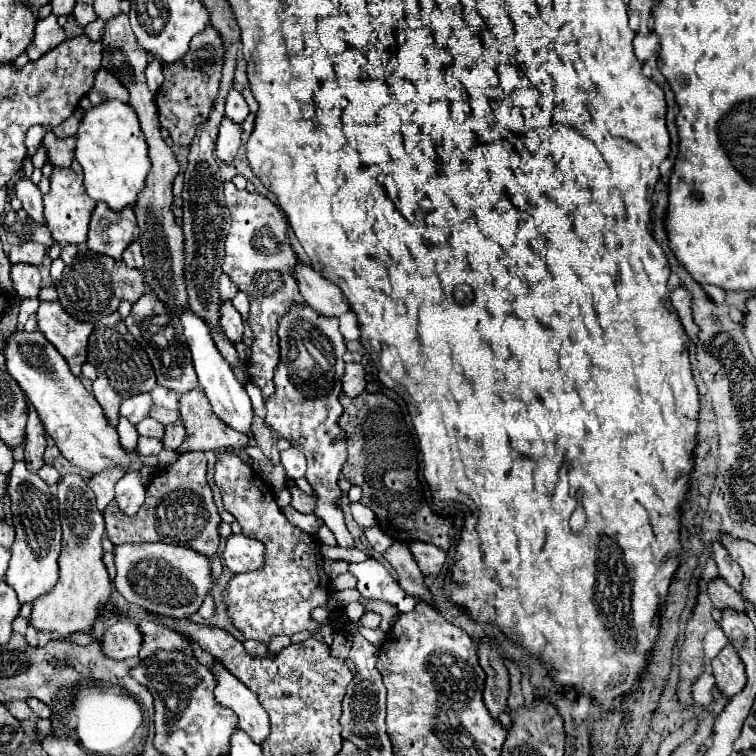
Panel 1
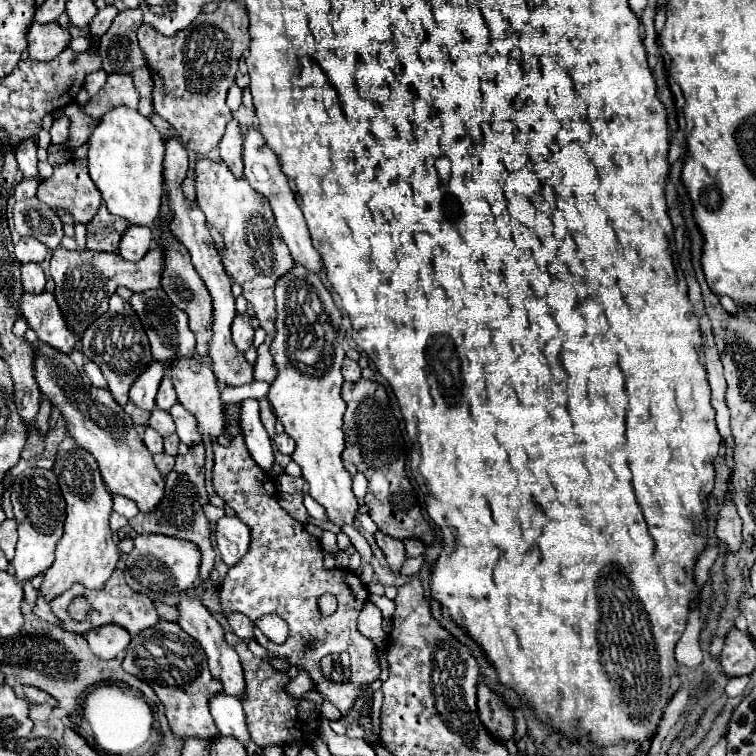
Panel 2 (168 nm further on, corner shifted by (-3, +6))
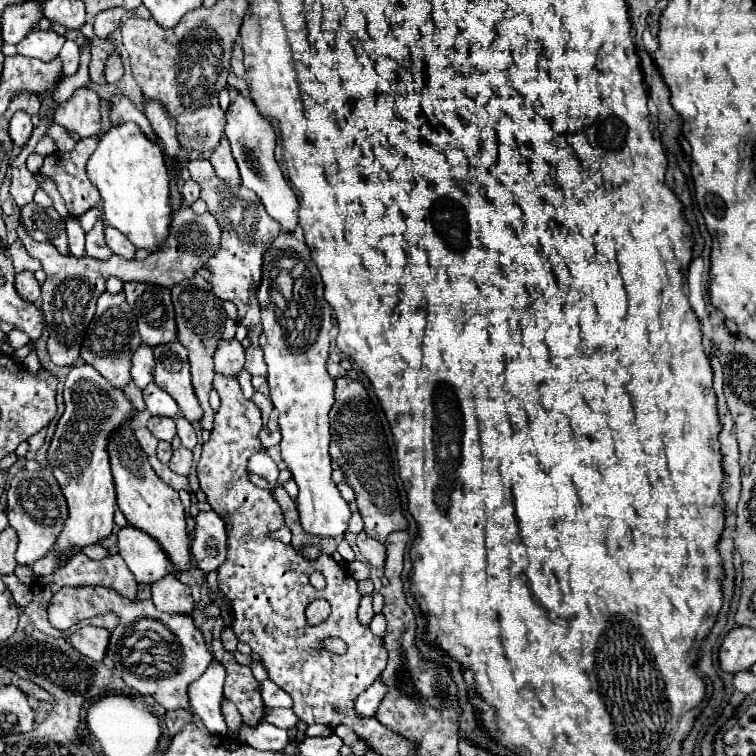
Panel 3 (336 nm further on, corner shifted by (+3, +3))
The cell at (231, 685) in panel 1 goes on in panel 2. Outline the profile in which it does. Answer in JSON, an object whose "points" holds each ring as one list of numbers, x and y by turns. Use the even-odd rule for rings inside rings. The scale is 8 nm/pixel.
{"points":[[193,594,181,596,175,608,179,612,177,624,203,646,203,650,207,654,207,660,209,660,209,668,211,668,213,676,217,676,217,680,221,680,223,692,231,694,231,696,237,696,241,700,241,696,243,696,243,668,241,668,237,652,231,646,227,646,227,642,223,640,223,628,219,626,219,622,211,616,211,612]]}

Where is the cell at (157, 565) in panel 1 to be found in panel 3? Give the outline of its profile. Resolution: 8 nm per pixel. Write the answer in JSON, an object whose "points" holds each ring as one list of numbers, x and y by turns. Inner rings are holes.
{"points":[[123,527,117,533,119,555,125,559,127,567,135,575,137,583,155,583,157,579,167,577,169,573,177,573,169,555,165,555,163,547,159,547,157,539,151,539,141,529]]}

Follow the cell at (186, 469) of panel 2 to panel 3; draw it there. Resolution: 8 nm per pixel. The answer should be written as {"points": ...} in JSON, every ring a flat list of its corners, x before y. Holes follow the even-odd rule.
{"points":[[177,437,171,441,171,445,173,445,173,457,169,461,169,469,175,471,175,473,179,473,179,475,189,475,191,457,193,457,191,451,185,449,185,447,181,447,181,443,179,443]]}

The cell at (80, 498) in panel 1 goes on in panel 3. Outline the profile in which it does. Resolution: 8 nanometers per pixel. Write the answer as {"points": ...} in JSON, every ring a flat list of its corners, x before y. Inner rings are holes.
{"points":[[79,365,73,367,65,381,65,413,57,423,55,435,51,439,49,451,47,451,47,463,53,467,53,475,67,499,69,517,67,523,55,541,55,547,51,549,57,555,57,567,63,567,69,557,63,557,63,553,69,553,73,549,85,549,89,545,97,545,103,539,107,539,113,531,113,513,115,513,115,487,109,467,109,455,107,455,107,437,115,427,119,427,123,421,127,421,133,413,131,403,123,397,123,391,117,387,111,387,91,365]]}

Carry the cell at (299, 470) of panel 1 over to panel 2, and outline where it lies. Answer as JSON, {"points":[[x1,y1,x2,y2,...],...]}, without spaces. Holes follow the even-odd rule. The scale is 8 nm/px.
{"points":[[285,432,283,434,275,434,273,436,273,442,275,442,275,446,277,446,279,452,293,454,293,438,289,438]]}

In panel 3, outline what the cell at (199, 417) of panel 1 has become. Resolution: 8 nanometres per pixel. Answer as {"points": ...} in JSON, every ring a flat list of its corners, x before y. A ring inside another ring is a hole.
{"points":[[167,343,163,347,155,347,153,353,157,361,153,381,177,401,185,419,199,421,203,417,203,409,199,407,199,399,195,399,195,391,191,387,187,349,181,343]]}

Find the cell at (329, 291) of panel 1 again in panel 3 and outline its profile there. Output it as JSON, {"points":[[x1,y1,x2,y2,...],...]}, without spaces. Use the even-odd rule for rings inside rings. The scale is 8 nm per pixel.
{"points":[[237,95,231,107,227,109,227,127,225,127,225,137,231,143,233,157,239,165,239,173,243,179,243,185,255,195,259,195,261,203,265,205,267,213,281,225,281,231,291,231,295,233,297,227,297,209,299,201,289,183,285,181,277,161,275,161,275,131,271,123,259,115,255,103,249,97]]}

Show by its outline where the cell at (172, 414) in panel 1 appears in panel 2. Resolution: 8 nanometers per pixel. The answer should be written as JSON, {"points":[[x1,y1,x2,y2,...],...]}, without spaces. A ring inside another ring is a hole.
{"points":[[175,404,169,414,173,416,175,424,177,424,177,436,183,444,187,446,193,446,193,444,199,444,201,442,201,434,197,430,197,420,191,412,187,412,181,404]]}

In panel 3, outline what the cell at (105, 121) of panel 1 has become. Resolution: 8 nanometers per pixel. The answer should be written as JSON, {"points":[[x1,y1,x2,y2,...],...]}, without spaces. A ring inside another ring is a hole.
{"points":[[135,123,113,125,99,137,97,149,87,163,89,181,97,187,103,203,103,219,119,229,133,245,155,251,169,229,169,175,161,147,151,143]]}

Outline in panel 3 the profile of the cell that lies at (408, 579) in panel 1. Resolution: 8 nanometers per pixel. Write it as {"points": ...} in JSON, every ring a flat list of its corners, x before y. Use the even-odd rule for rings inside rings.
{"points":[[363,531,363,533,357,535,357,545,359,545,361,555,363,555,373,567,379,567,379,569,385,567,387,553,385,553,385,545,383,545,383,543,371,539,371,537,365,535,365,531]]}

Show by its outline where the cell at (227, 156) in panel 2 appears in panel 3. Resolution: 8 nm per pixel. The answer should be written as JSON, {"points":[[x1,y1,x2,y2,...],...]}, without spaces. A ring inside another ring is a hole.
{"points":[[221,139,219,147,213,151,211,155,211,165,215,167,215,173,229,185,229,187,239,187,241,179,239,179,239,171,237,171,237,163,231,155,231,149,227,147,227,139]]}

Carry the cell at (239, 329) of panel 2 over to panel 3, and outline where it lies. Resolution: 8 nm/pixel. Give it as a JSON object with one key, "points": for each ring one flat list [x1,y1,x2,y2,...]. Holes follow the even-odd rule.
{"points":[[221,339,215,351,215,371,223,375,237,375,245,365,245,349,233,339]]}

